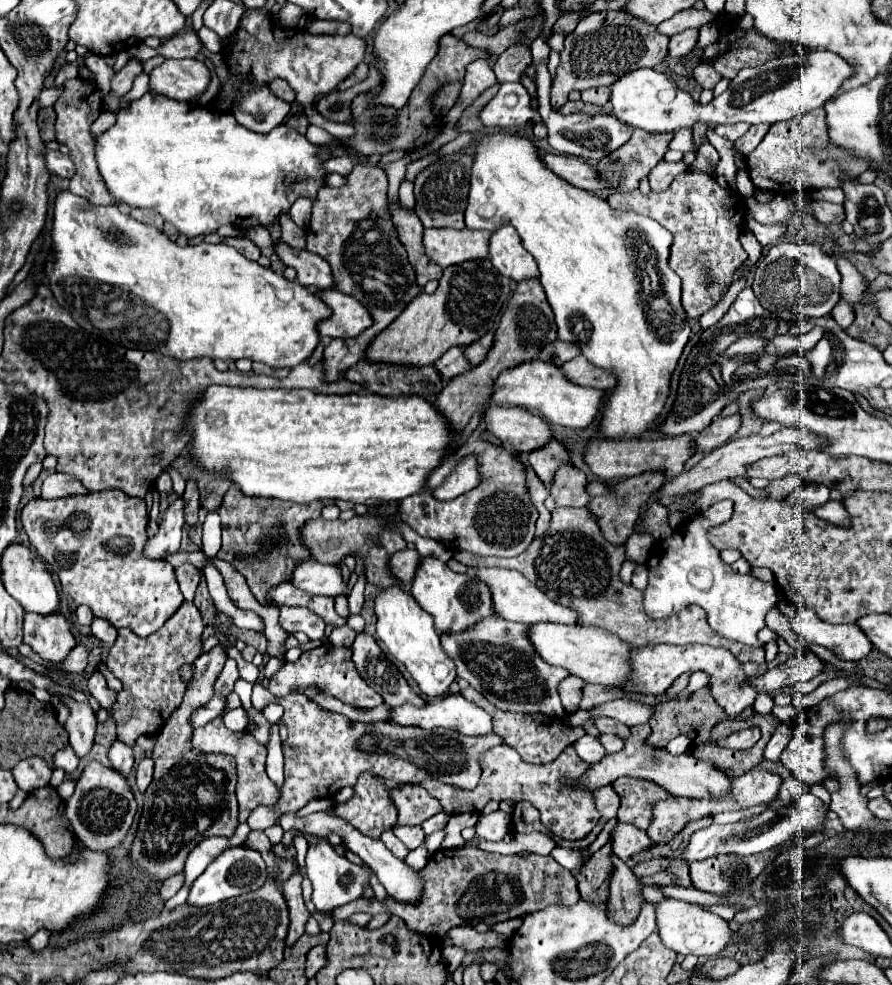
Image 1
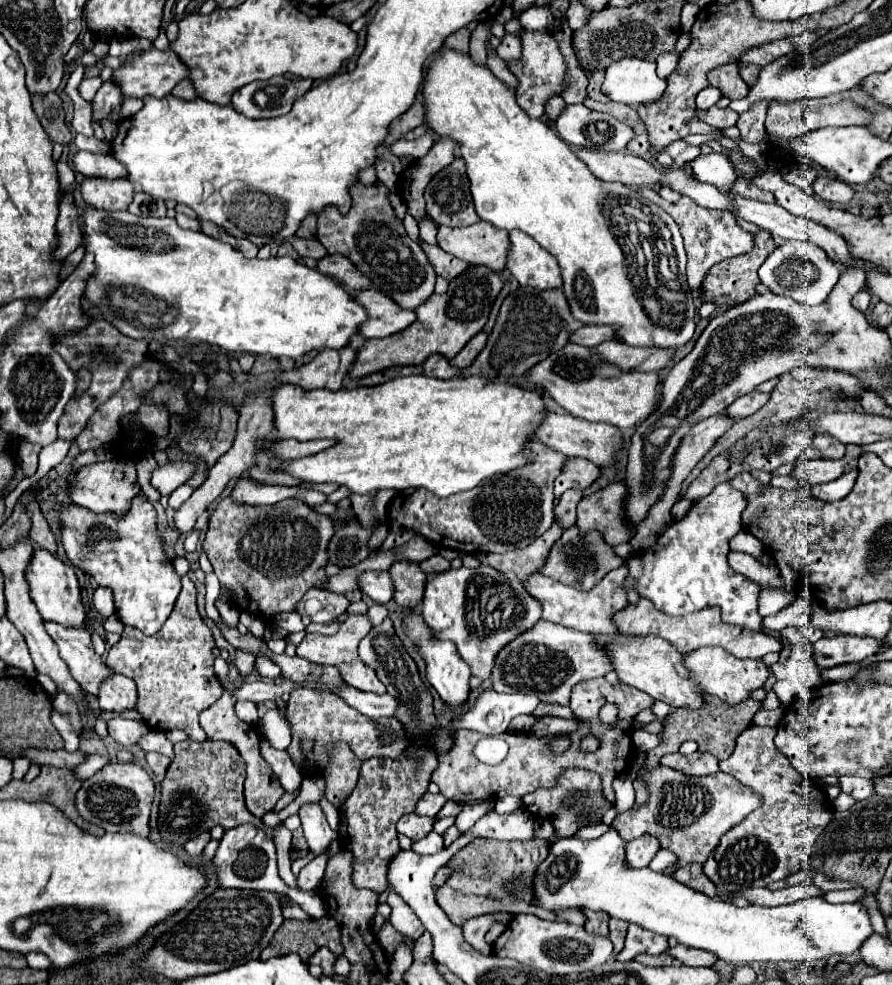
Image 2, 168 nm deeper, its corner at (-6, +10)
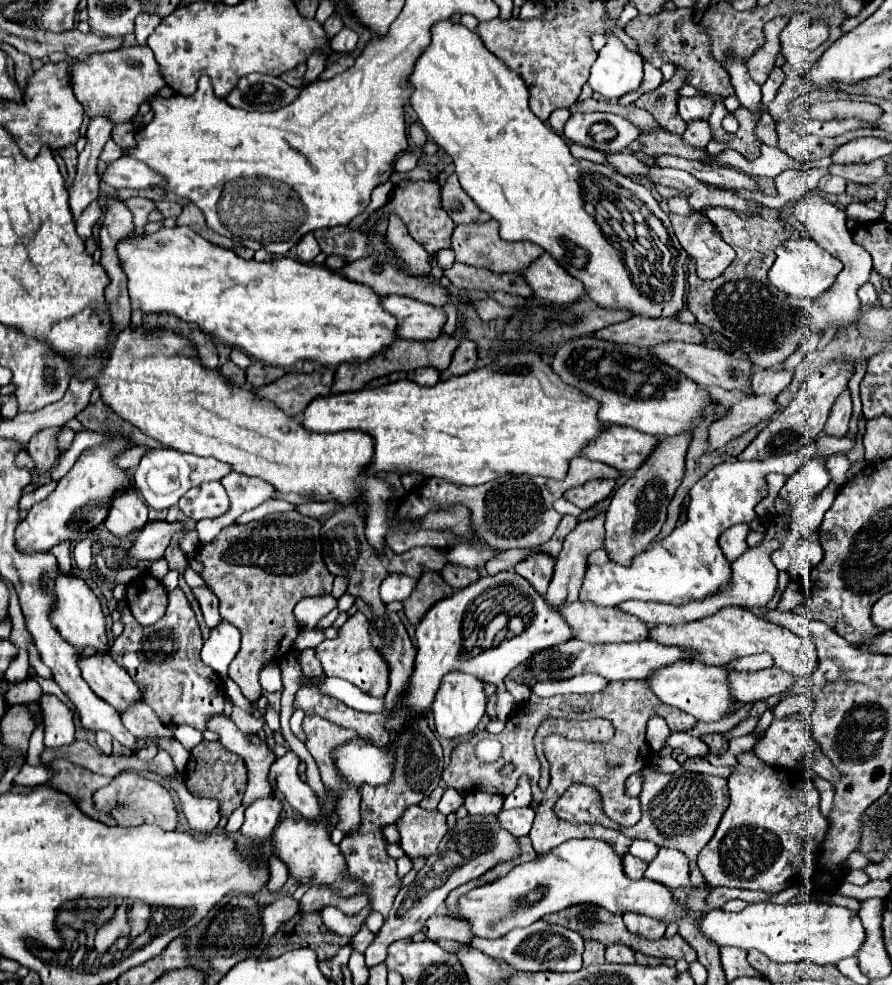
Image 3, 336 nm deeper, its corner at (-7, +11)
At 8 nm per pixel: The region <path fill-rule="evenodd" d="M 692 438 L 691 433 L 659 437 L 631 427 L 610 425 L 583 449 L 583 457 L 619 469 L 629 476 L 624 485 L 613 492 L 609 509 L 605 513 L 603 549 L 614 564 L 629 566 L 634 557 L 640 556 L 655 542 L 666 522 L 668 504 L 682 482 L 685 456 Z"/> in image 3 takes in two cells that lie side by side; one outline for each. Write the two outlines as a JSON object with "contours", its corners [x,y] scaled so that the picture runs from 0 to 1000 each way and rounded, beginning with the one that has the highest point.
{"contours":[[[[684,431],[654,456],[654,464],[709,482],[734,459],[741,445],[707,434]]],[[[775,440],[758,444],[740,444],[739,452],[726,467],[713,479],[704,482],[697,494],[687,499],[684,514],[678,521],[676,557],[682,568],[698,576],[709,573],[713,564],[726,558],[740,541],[748,527],[748,515],[765,489],[768,477],[768,463],[777,445]]]]}

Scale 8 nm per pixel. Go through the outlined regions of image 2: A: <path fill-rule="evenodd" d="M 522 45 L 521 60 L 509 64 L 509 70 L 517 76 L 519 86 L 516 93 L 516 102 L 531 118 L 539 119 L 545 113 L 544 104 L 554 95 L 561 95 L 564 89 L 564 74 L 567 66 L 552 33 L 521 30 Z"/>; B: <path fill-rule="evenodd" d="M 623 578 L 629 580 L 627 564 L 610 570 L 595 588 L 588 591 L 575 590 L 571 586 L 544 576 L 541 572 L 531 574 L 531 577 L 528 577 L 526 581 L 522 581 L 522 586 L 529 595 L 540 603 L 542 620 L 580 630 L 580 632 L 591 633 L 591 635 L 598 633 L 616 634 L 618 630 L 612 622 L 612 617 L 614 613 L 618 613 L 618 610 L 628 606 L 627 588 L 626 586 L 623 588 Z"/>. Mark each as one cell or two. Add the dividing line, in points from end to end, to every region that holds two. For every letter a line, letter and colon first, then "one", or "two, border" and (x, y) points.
A: one
B: one

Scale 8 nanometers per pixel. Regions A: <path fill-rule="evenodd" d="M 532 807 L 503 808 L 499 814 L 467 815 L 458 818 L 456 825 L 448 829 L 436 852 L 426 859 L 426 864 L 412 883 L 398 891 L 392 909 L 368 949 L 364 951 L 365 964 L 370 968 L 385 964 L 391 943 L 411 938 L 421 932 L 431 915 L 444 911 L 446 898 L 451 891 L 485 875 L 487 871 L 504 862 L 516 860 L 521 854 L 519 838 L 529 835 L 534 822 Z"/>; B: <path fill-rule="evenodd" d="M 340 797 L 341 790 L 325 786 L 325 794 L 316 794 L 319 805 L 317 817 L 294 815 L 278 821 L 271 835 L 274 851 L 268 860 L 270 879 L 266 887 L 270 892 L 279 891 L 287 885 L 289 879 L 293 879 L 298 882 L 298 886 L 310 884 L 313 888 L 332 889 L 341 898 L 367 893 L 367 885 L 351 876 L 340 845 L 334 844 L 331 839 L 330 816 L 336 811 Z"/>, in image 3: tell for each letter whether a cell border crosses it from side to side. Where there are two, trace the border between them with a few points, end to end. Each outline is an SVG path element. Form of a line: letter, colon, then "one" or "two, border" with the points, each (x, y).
A: two, border (499, 814), (496, 819), (518, 838)
B: two, border (272, 855), (286, 867), (289, 878)

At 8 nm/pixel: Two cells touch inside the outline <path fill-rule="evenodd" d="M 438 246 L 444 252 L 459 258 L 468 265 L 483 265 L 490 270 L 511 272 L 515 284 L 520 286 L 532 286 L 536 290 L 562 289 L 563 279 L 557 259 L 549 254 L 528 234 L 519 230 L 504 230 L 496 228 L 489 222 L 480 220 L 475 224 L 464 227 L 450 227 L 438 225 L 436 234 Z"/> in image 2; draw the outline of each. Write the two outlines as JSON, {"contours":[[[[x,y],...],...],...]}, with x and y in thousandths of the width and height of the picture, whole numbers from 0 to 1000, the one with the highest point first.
{"contours":[[[[541,223],[520,230],[491,228],[489,243],[498,256],[524,266],[525,269],[541,269],[549,274],[566,276],[568,253],[572,253],[570,234],[556,231]]],[[[570,235],[572,253],[568,253],[566,276],[573,276],[577,288],[596,290],[601,294],[630,293],[631,283],[624,263],[615,258],[592,238]]]]}

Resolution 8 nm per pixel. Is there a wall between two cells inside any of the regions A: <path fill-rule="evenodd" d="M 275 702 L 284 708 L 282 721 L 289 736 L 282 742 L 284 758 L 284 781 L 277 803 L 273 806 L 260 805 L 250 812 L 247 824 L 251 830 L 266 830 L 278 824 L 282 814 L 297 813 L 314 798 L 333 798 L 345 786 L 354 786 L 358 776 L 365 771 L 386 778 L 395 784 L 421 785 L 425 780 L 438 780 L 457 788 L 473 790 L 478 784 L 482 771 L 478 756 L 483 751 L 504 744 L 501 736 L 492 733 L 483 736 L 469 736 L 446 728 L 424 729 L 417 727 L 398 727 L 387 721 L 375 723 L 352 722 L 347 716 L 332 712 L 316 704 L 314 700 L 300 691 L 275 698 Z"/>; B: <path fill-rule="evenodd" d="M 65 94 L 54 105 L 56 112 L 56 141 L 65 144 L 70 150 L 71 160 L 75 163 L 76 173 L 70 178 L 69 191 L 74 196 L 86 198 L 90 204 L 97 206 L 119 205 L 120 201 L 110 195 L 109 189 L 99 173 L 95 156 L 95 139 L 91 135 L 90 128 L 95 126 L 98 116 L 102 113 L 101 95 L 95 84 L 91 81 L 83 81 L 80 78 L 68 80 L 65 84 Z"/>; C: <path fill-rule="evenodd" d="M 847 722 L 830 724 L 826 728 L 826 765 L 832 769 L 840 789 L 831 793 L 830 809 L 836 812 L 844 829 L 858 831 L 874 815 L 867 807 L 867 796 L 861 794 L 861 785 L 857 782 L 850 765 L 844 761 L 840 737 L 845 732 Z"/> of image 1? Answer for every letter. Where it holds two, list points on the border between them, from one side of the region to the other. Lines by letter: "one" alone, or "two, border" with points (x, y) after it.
A: one
B: one
C: one

